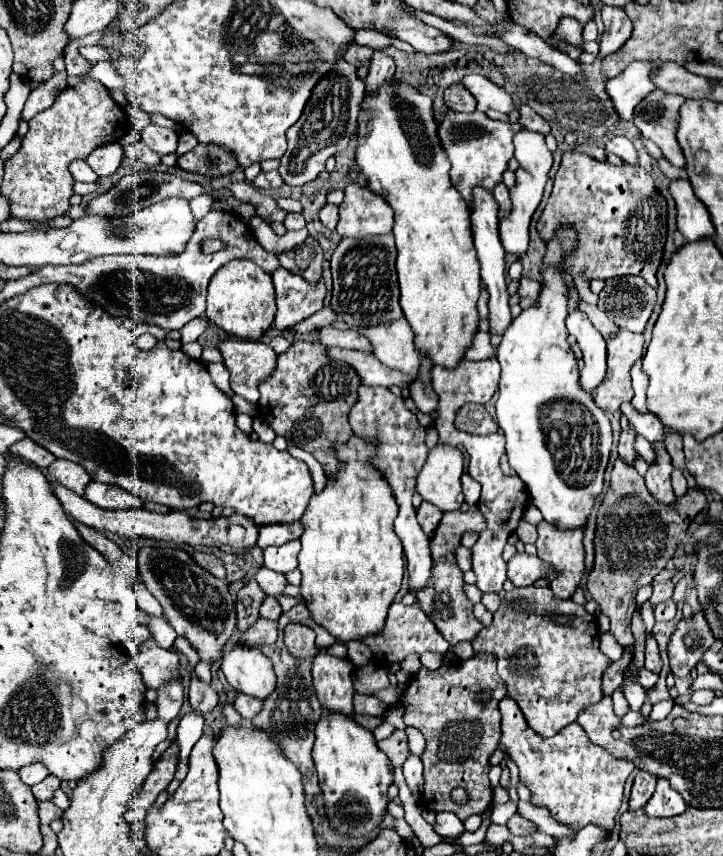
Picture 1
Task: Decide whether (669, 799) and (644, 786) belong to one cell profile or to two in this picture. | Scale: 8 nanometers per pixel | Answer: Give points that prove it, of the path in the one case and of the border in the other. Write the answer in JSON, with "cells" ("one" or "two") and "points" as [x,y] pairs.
{"cells":"two","points":[[644,809],[646,807],[646,804],[648,803],[648,800],[650,800],[650,798],[652,798],[652,796],[654,795],[657,786],[657,778]]}

